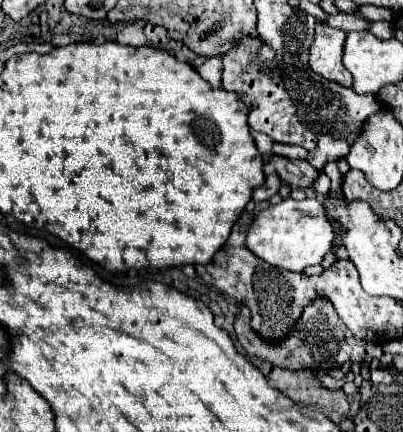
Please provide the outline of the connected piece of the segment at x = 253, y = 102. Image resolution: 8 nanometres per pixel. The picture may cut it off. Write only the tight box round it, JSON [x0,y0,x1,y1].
[223,37,317,151]

